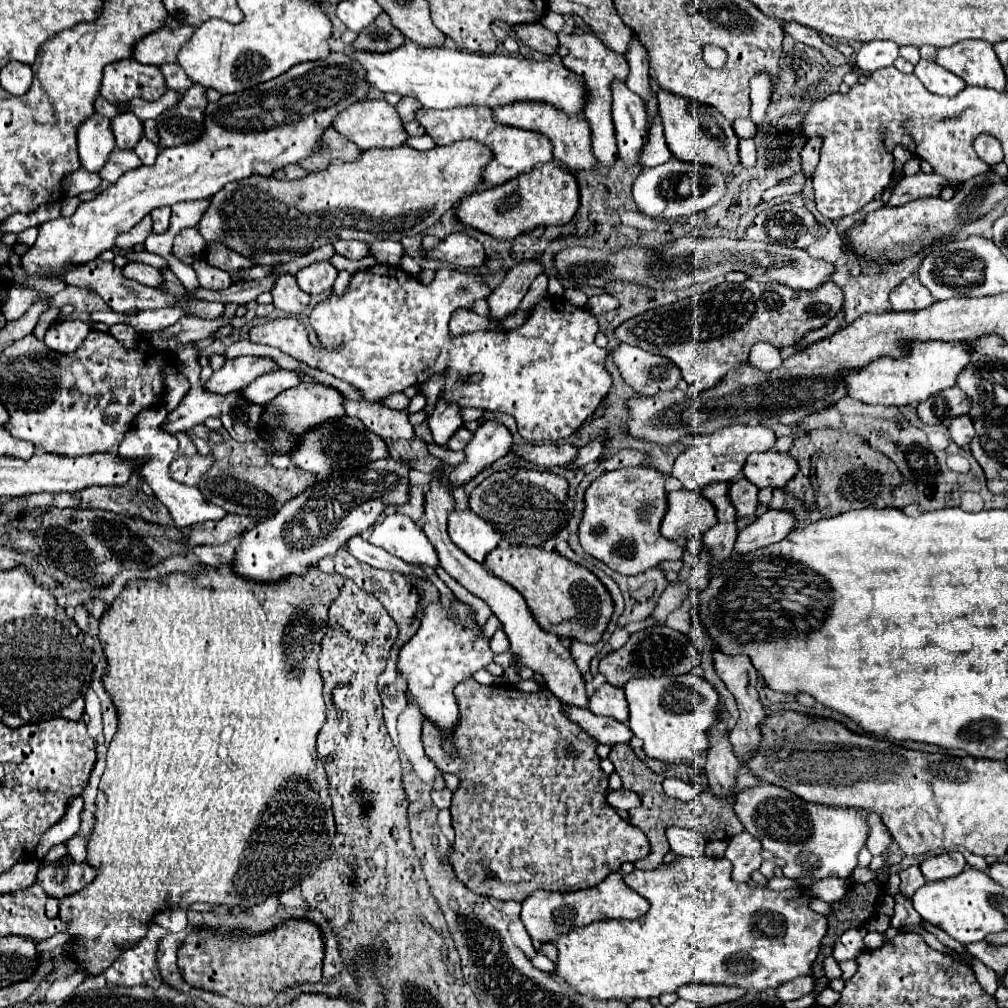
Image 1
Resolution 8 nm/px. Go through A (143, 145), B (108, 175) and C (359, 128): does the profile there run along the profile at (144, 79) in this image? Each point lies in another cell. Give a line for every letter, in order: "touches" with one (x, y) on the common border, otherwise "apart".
A: apart
B: apart
C: apart

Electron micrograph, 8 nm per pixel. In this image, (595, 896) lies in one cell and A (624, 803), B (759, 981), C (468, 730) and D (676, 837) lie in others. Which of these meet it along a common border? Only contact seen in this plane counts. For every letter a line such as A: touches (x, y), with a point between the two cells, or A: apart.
A: apart
B: touches (614, 916)
C: touches (569, 891)
D: apart

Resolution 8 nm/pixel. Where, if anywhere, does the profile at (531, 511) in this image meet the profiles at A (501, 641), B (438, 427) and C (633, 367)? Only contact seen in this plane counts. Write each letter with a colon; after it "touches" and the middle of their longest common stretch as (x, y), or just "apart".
A: apart
B: apart
C: apart

